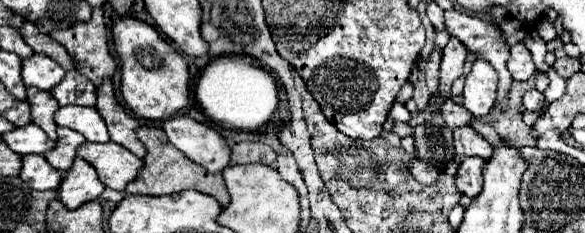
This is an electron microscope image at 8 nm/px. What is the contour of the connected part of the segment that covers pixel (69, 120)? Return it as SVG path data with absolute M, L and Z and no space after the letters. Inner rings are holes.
M61 106L55 112L57 126L65 126L71 130L81 132L89 142L107 142L109 132L105 128L105 122L101 120L101 114L95 108L83 108L83 106Z

